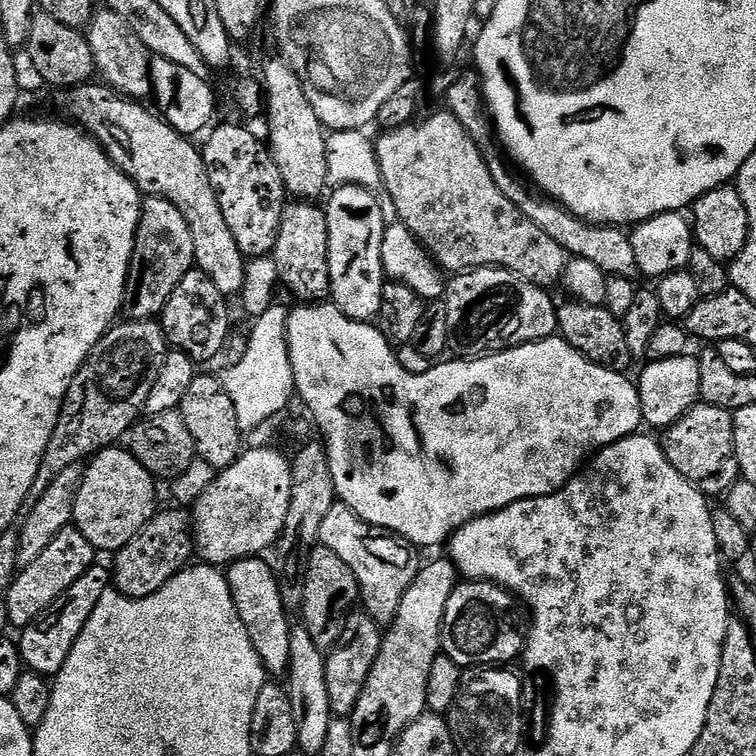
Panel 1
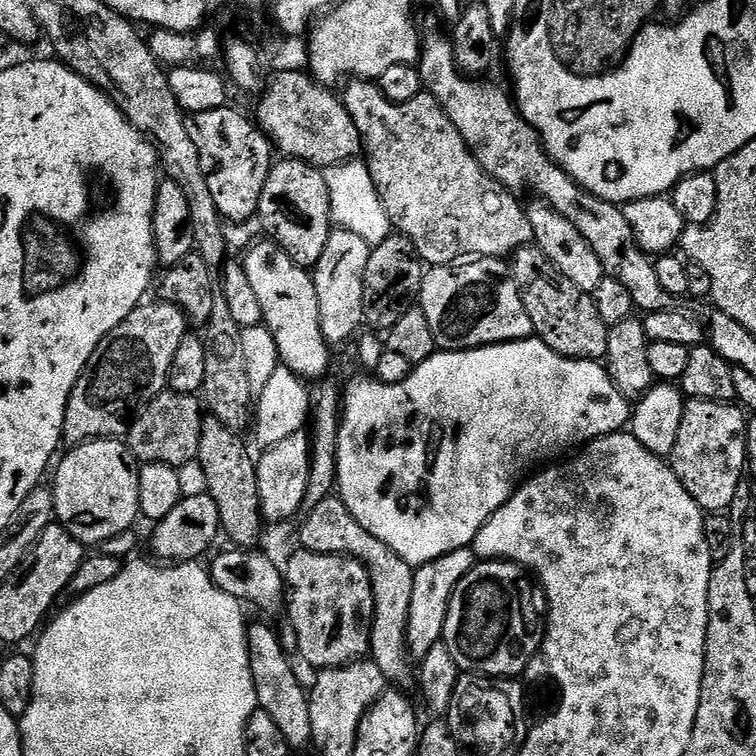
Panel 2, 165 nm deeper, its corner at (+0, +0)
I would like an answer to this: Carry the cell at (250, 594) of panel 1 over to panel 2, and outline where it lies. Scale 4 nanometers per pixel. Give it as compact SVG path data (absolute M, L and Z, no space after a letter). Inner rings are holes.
M268 624L247 625L248 657L250 658L250 674L254 678L254 690L259 711L270 714L282 736L286 738L289 749L309 747L312 744L310 730L309 689L300 685L296 672L292 669L290 654L282 646L280 632Z

